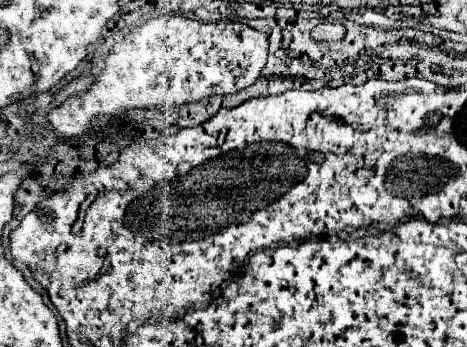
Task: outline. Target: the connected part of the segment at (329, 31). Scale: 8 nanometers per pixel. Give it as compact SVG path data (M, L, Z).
M319 24L311 30L315 42L343 42L347 30L343 24Z

